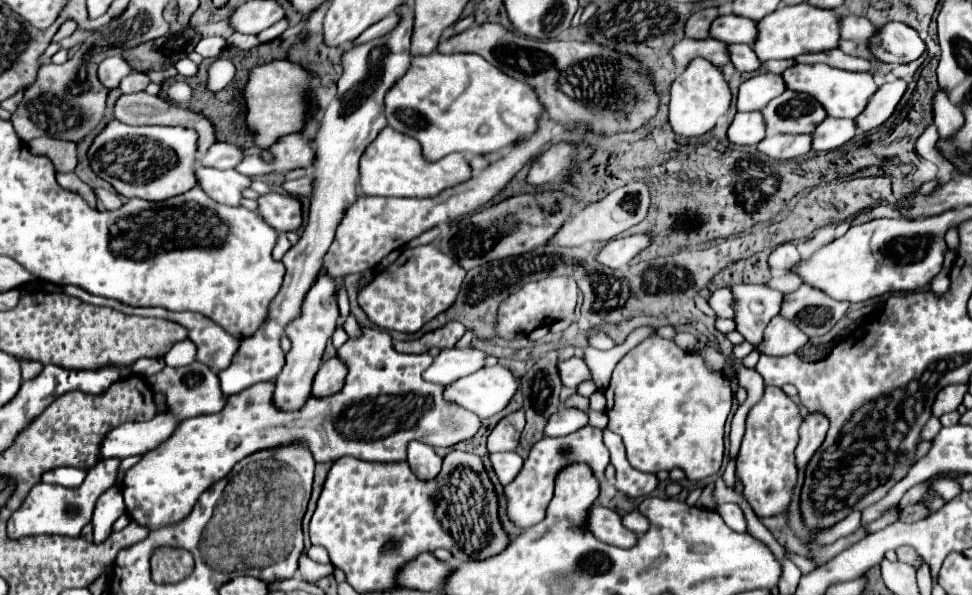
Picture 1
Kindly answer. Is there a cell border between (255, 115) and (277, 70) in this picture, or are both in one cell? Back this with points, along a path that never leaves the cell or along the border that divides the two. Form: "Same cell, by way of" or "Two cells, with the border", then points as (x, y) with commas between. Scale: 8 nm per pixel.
Same cell, by way of (276, 96)

